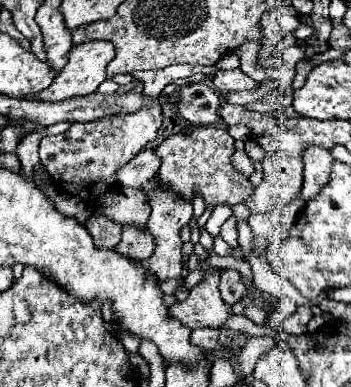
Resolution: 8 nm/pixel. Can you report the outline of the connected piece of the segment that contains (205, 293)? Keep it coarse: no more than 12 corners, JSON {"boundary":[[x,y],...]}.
{"boundary":[[219,268],[167,312],[183,326],[219,328],[231,316],[217,284]]}

